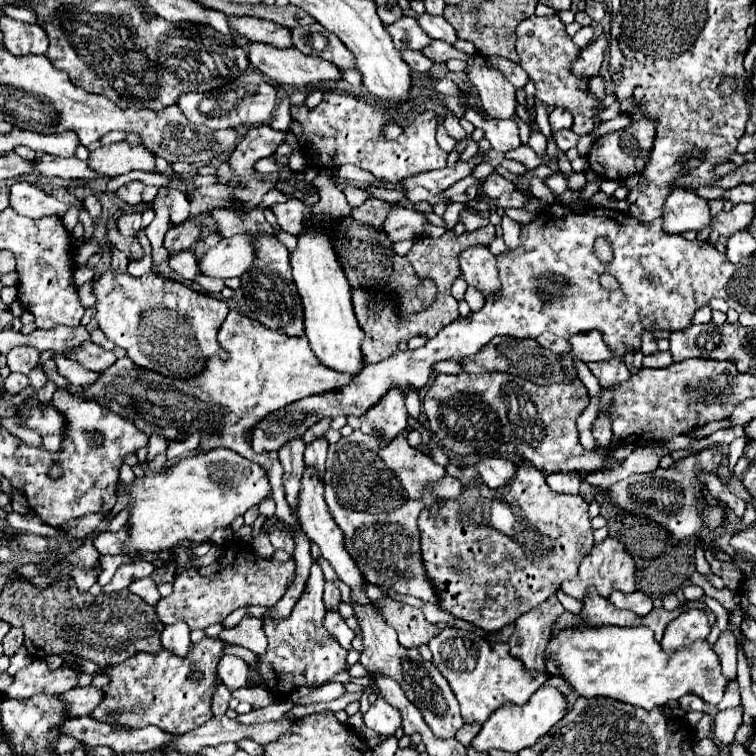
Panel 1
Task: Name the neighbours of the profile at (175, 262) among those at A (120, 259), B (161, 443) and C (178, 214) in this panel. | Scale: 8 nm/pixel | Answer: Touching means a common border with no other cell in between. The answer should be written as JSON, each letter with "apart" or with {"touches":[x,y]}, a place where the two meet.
{"A":"apart","B":"apart","C":"apart"}

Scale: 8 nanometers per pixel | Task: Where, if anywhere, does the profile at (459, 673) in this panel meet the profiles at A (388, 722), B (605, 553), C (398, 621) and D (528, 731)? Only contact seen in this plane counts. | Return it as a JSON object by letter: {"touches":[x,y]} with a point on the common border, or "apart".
{"A":"apart","B":"apart","C":{"touches":[434,637]},"D":{"touches":[512,703]}}

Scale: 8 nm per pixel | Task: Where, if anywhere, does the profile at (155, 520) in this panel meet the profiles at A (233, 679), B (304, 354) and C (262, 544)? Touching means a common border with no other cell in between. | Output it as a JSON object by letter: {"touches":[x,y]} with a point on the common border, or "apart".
{"A":"apart","B":{"touches":[247,459]},"C":"apart"}

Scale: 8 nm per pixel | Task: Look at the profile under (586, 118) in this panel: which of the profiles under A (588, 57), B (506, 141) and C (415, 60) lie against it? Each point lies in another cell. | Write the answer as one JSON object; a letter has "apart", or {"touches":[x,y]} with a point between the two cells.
{"A":{"touches":[571,68]},"B":"apart","C":"apart"}

